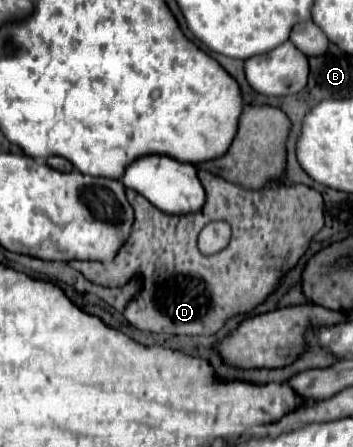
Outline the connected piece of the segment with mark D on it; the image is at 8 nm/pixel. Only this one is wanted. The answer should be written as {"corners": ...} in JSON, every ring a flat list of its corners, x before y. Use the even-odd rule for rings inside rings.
{"corners":[[200,170,198,178,206,190,206,202,198,212,190,214,166,214,150,204,144,196,134,190,126,190,128,202,134,208,134,224,128,240,118,250,112,262,68,262,74,270,84,274,86,280,100,284,100,286,124,286,130,278,138,276,142,286,136,296,124,308,124,318,136,326,138,330,148,332,166,332,166,334,216,334,226,318,242,312,250,312,256,304,260,304,278,284,280,274,284,274,290,266,298,262,298,258,306,252,310,238,324,226,324,206,322,196,314,188,304,184,290,184,290,182,276,182,270,180,268,186,262,190,246,190,238,184,226,182,220,176],[212,220,226,220,232,226,232,240,230,244,212,256,204,256,198,246,196,238,200,230]]}

